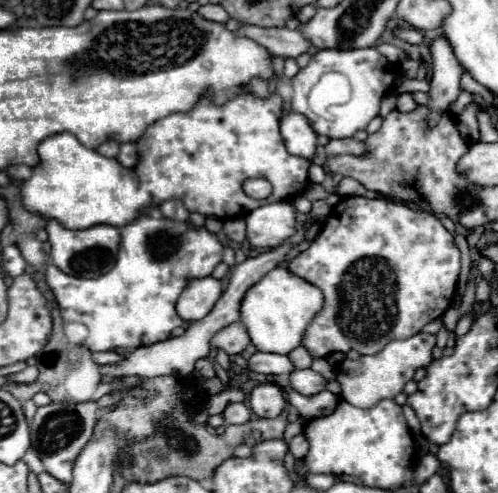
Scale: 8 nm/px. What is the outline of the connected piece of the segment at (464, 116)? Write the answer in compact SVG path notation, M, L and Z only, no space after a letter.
M472 101L456 117L458 119L458 131L460 131L462 139L466 139L466 143L476 143L480 139L480 133L478 133L478 111L480 111L480 105L476 101Z

